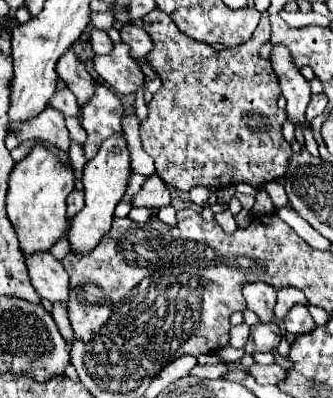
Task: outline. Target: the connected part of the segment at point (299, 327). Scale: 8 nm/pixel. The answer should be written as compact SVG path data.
M293 305L293 307L289 309L289 313L285 315L285 319L283 319L283 329L285 329L287 333L295 333L295 335L313 331L313 329L315 329L315 321L313 321L313 317L309 315L307 305Z

